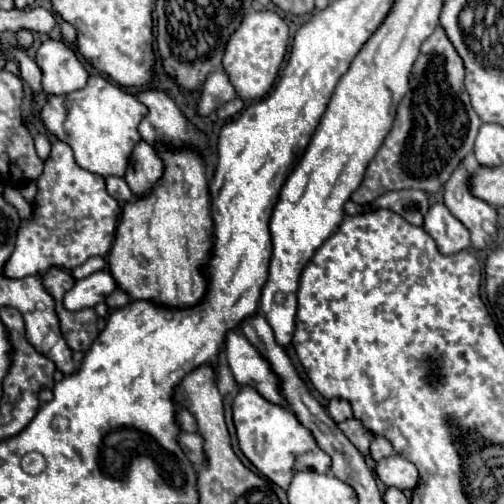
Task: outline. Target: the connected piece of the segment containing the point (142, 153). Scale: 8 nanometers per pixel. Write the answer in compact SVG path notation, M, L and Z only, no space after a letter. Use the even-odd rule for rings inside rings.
M144 140L138 142L132 152L128 172L124 176L124 180L128 182L128 186L136 194L136 198L146 196L156 186L156 182L160 180L162 174L164 174L164 164L162 164L160 156L156 154L156 150L150 144L146 144Z

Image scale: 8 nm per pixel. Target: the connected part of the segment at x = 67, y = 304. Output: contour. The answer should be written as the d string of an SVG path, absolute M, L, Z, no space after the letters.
M100 270L94 272L82 280L76 280L74 288L68 290L64 294L64 308L68 308L70 312L76 312L80 308L90 308L96 306L98 302L104 302L106 296L116 288L114 278L110 276L110 272Z

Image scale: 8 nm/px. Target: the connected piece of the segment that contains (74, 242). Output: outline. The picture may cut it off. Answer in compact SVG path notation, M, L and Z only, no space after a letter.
M56 140L44 172L36 180L38 192L32 202L32 216L20 222L16 232L14 252L4 264L6 278L26 278L46 272L50 266L76 268L92 256L106 256L120 220L120 204L106 192L106 180L100 174L82 170L72 154L72 148Z

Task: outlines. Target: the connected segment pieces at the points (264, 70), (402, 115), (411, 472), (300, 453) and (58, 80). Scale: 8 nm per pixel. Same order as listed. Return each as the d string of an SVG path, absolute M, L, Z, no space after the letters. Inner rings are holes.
M262 10L244 16L240 28L236 28L236 32L228 38L222 60L222 68L242 100L262 98L272 88L286 54L286 46L288 46L288 26L276 12Z
M442 26L424 40L420 56L410 74L410 88L394 118L394 132L390 130L384 144L368 164L366 174L352 200L360 206L372 204L382 192L418 188L424 192L438 192L458 164L472 152L482 120L470 106L464 88L464 64Z
M392 454L388 458L382 458L376 462L376 476L392 488L400 490L412 490L418 484L418 470L412 462L404 460L398 454Z
M252 386L240 388L232 408L234 408L234 426L240 450L274 484L286 490L296 470L328 472L330 458L318 448L312 434L296 420L296 416L288 408L268 402Z
M46 40L36 52L36 64L42 70L42 86L48 94L62 96L86 86L88 72L76 52L62 40Z

